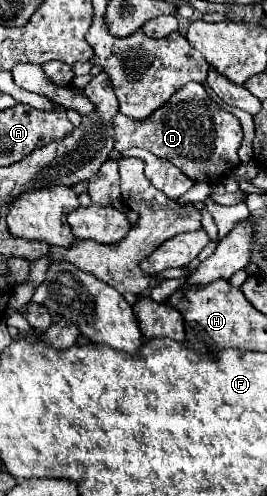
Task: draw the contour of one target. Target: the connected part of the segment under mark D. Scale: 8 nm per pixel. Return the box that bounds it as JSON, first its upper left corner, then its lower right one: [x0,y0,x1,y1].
[114,83,242,183]

